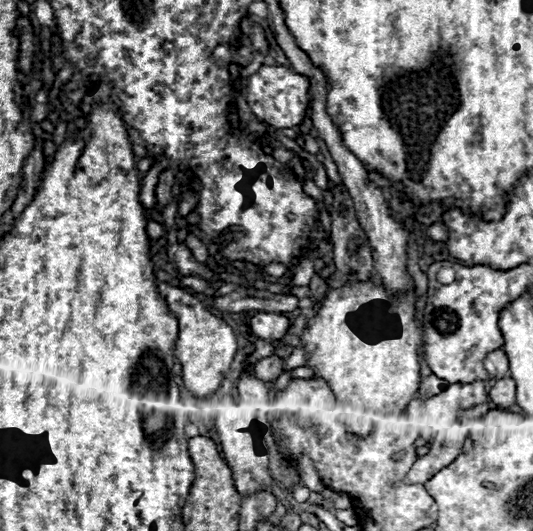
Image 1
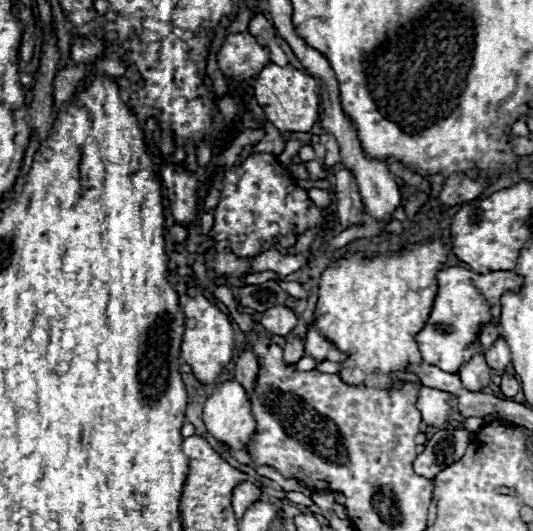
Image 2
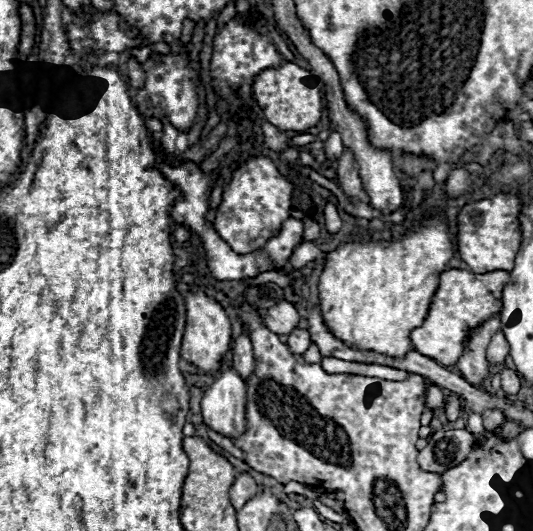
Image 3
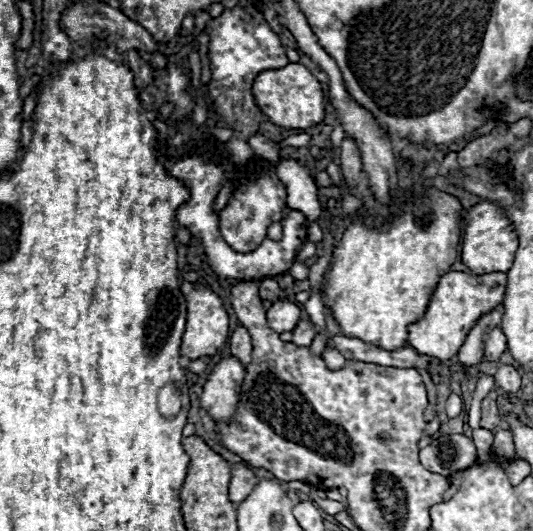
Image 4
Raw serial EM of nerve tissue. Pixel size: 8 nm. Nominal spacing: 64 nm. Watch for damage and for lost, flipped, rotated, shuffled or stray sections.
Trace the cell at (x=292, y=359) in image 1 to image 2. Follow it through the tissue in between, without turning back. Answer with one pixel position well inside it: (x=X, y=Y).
(x=323, y=350)

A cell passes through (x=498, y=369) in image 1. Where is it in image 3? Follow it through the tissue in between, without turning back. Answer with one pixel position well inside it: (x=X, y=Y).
(x=499, y=349)

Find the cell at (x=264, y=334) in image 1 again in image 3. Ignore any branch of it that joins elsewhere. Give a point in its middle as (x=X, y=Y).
(x=283, y=318)

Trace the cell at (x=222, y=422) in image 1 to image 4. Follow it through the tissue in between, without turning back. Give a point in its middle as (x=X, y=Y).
(x=221, y=393)

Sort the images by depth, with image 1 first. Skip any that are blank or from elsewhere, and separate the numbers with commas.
1, 2, 3, 4

